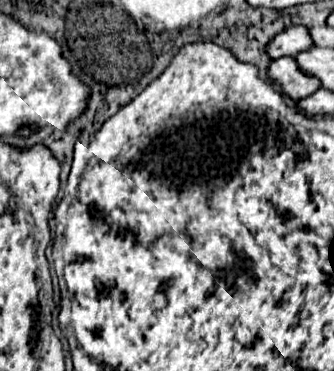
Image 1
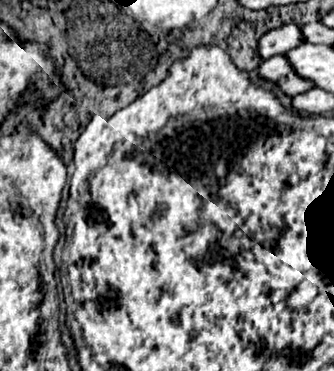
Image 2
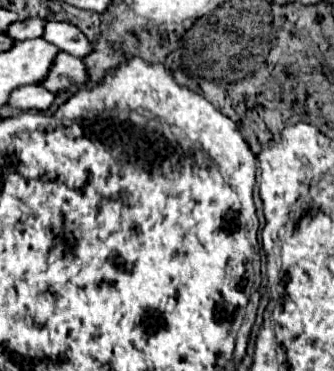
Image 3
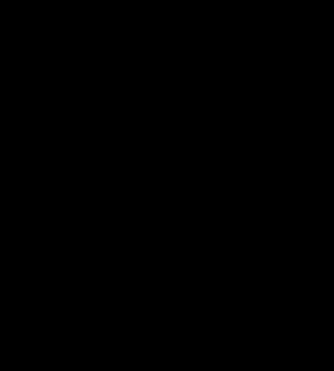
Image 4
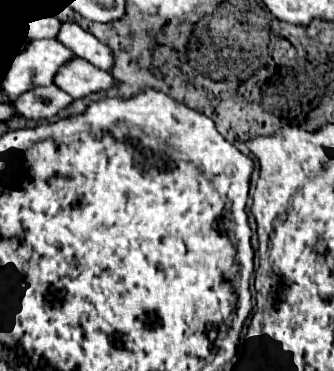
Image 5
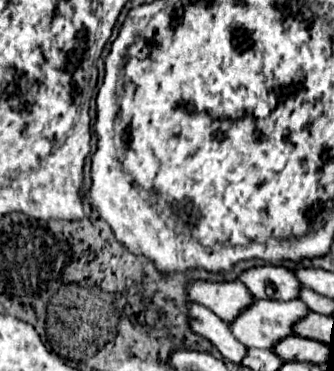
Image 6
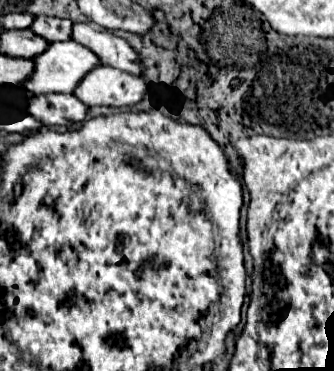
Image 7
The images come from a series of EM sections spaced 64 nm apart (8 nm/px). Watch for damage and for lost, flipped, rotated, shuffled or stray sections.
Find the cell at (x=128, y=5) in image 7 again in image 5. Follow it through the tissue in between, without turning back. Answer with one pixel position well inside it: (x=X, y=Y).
(x=98, y=0)

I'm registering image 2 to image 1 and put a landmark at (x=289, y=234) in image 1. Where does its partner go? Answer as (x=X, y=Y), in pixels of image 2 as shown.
(x=289, y=232)

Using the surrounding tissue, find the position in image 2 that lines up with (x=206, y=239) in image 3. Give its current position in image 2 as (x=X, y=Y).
(x=121, y=235)

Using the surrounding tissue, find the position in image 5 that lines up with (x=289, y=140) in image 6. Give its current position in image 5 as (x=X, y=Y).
(x=53, y=249)

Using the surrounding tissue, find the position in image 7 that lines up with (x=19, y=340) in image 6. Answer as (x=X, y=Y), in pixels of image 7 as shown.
(x=289, y=10)

